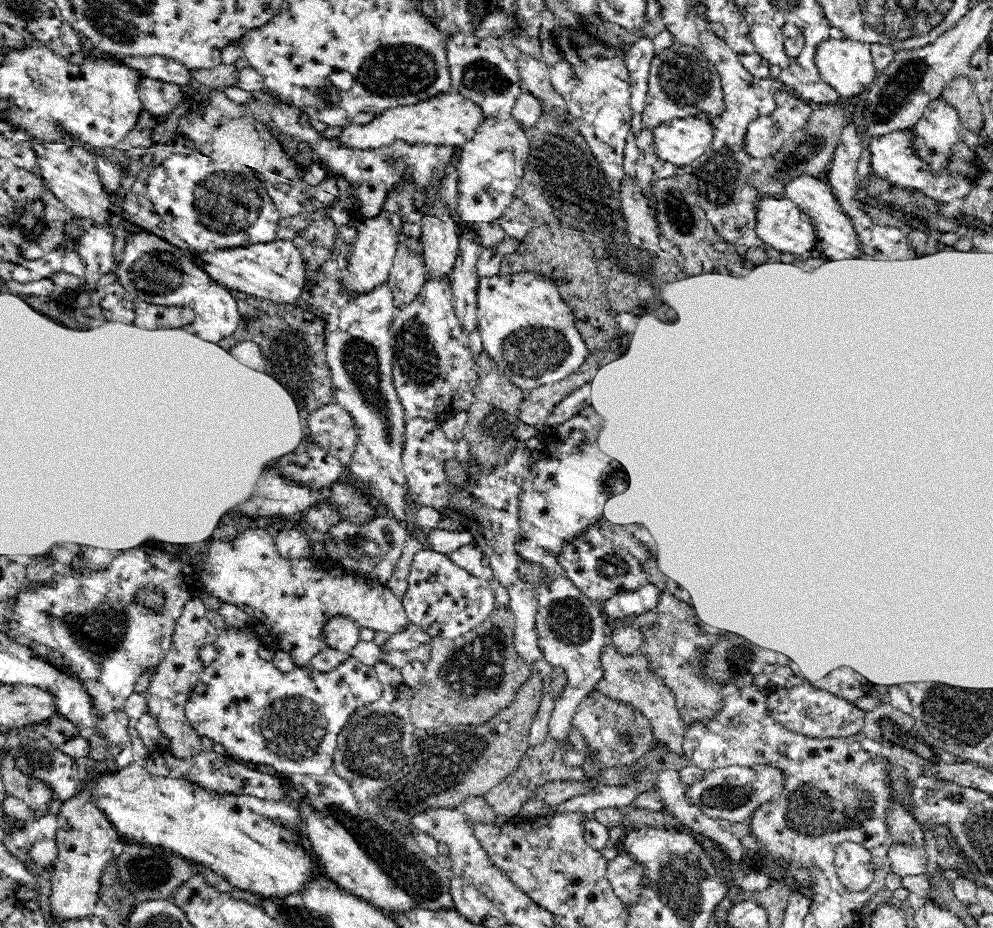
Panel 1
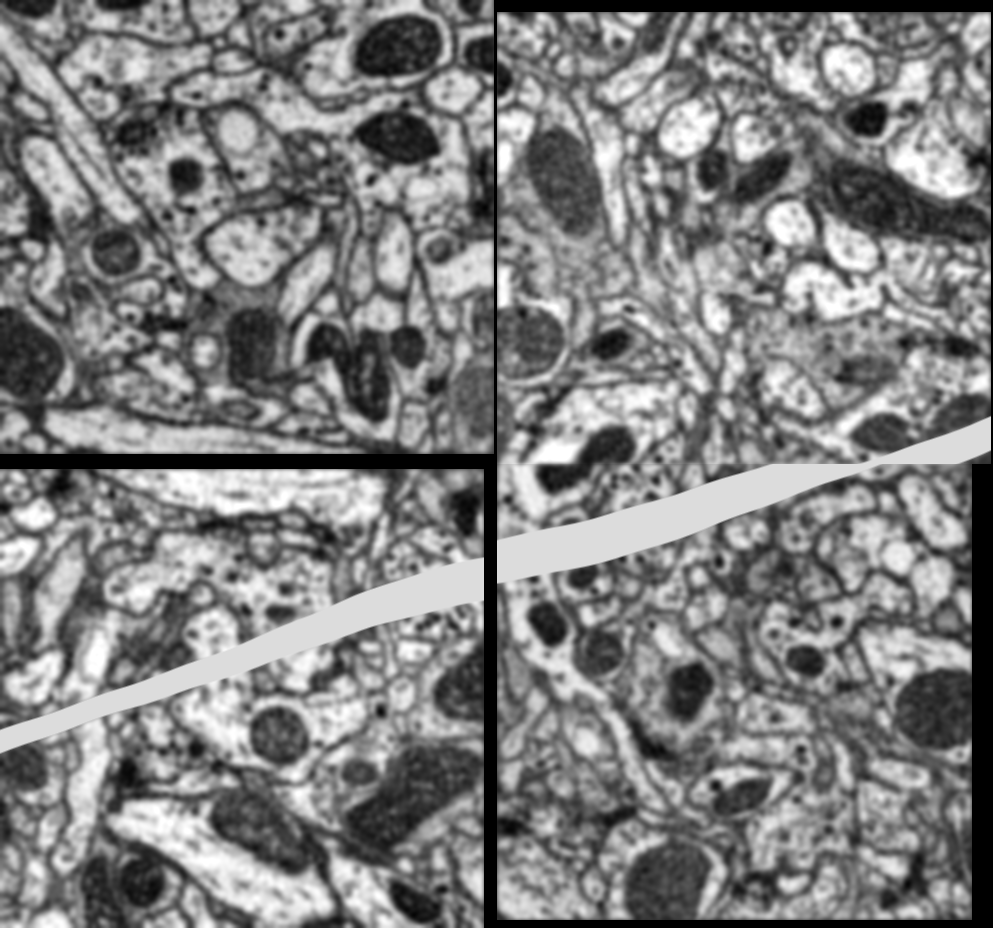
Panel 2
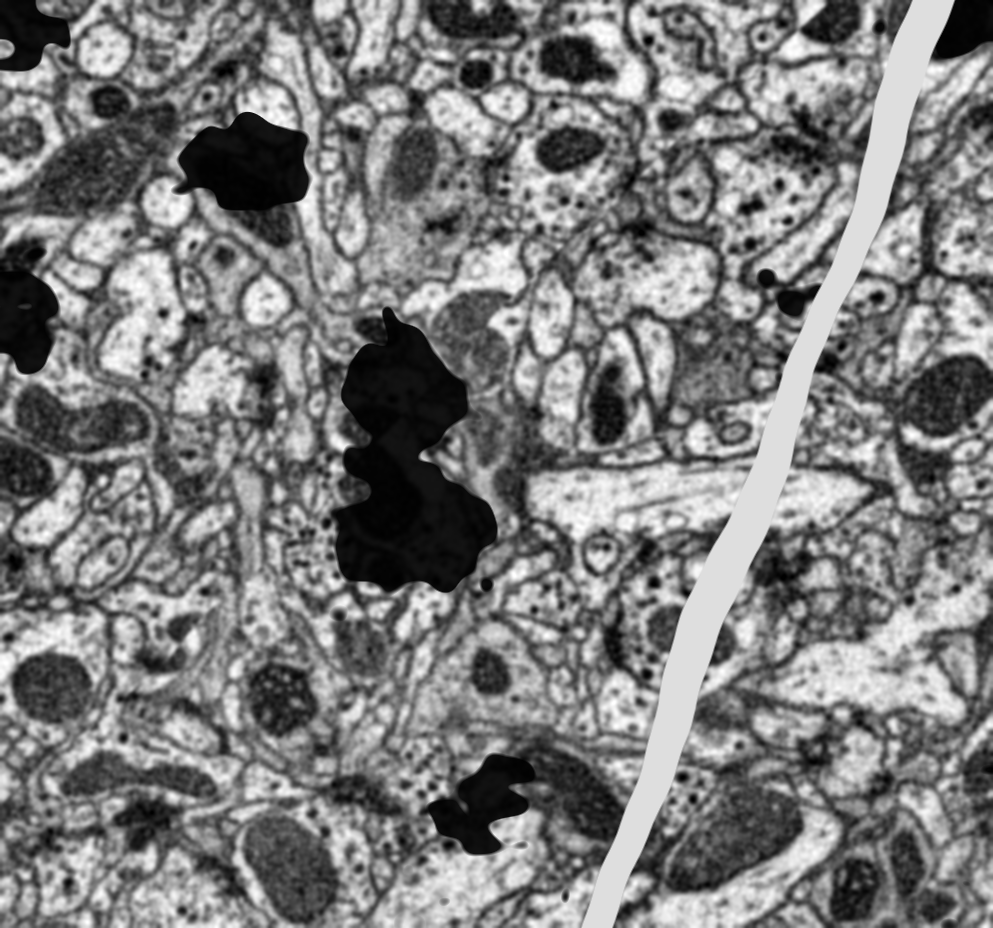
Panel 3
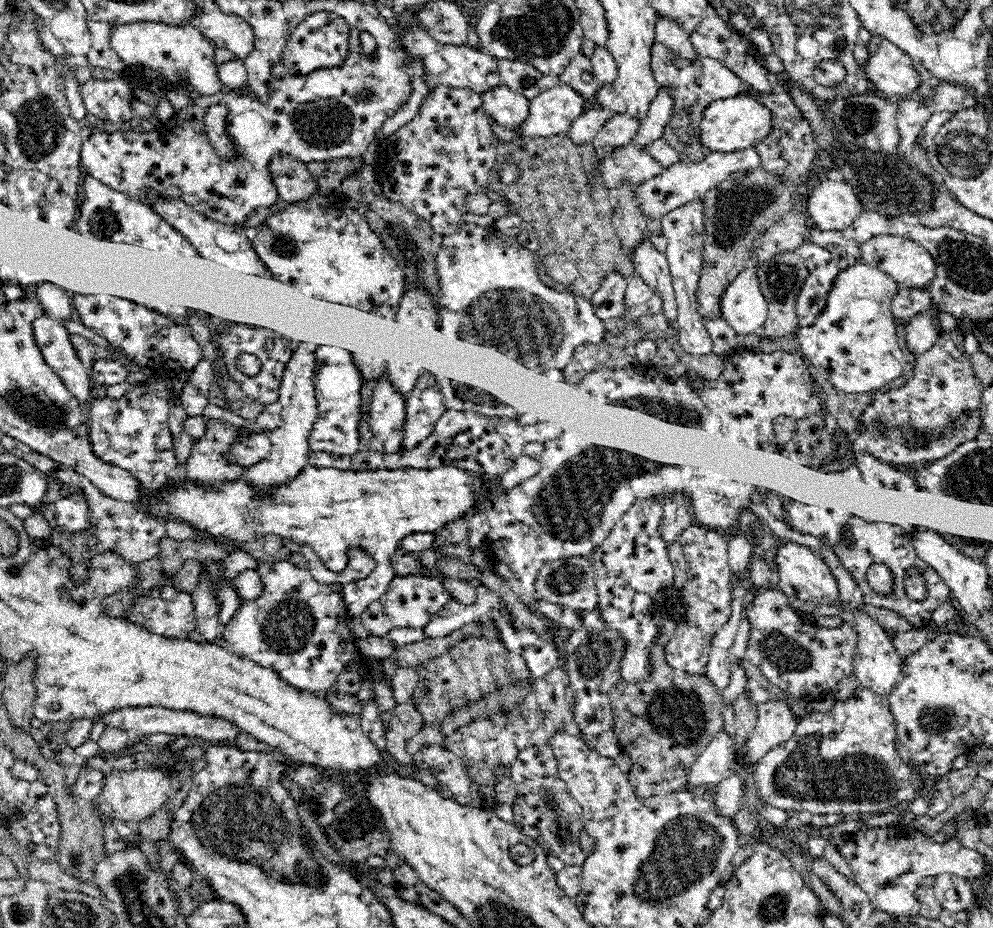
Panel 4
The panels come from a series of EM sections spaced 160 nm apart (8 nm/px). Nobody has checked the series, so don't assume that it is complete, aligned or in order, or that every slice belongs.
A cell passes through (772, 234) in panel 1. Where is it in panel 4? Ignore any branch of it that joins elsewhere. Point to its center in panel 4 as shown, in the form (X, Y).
(832, 205)

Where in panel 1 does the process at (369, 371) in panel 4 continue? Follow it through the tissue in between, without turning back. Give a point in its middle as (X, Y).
(408, 273)

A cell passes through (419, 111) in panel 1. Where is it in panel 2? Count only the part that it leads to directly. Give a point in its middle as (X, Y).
(454, 90)

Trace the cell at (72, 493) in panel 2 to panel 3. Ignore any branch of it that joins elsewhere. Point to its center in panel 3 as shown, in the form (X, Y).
(919, 534)

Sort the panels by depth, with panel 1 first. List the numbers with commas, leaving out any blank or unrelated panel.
1, 2, 3, 4

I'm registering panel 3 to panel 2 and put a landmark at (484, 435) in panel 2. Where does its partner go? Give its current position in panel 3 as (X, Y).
(482, 471)

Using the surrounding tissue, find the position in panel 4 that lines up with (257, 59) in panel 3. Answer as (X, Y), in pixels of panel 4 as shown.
(732, 72)

